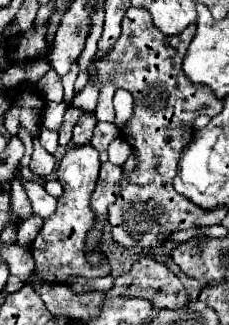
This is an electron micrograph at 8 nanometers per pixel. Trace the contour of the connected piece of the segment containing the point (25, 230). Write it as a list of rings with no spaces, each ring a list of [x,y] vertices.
[[[33,216],[27,222],[23,222],[19,226],[19,242],[17,244],[31,244],[37,238],[41,226],[43,226],[43,218],[39,218],[39,216]]]

